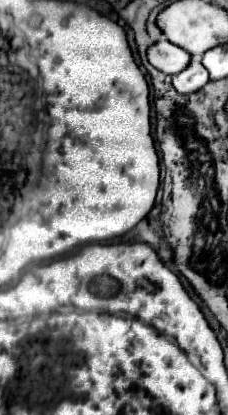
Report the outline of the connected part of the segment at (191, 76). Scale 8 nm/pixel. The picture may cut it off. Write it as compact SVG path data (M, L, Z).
M191 58L189 68L185 72L179 72L173 76L173 86L177 92L187 94L187 92L197 92L201 86L205 86L209 80L209 74L205 72L205 66L201 64L199 58Z

